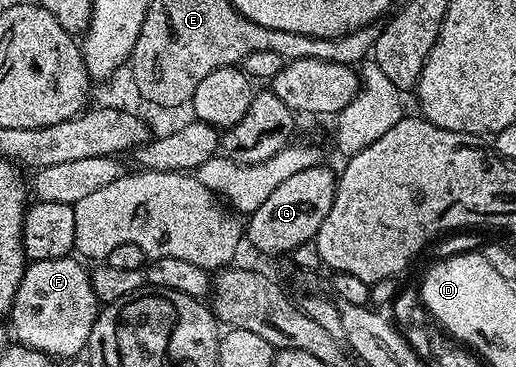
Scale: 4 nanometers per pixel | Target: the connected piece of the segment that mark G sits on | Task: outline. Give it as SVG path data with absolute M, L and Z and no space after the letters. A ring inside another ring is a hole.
M311 166L288 177L249 215L248 238L256 249L266 254L289 253L315 237L322 220L332 207L336 187L337 177L326 166Z

